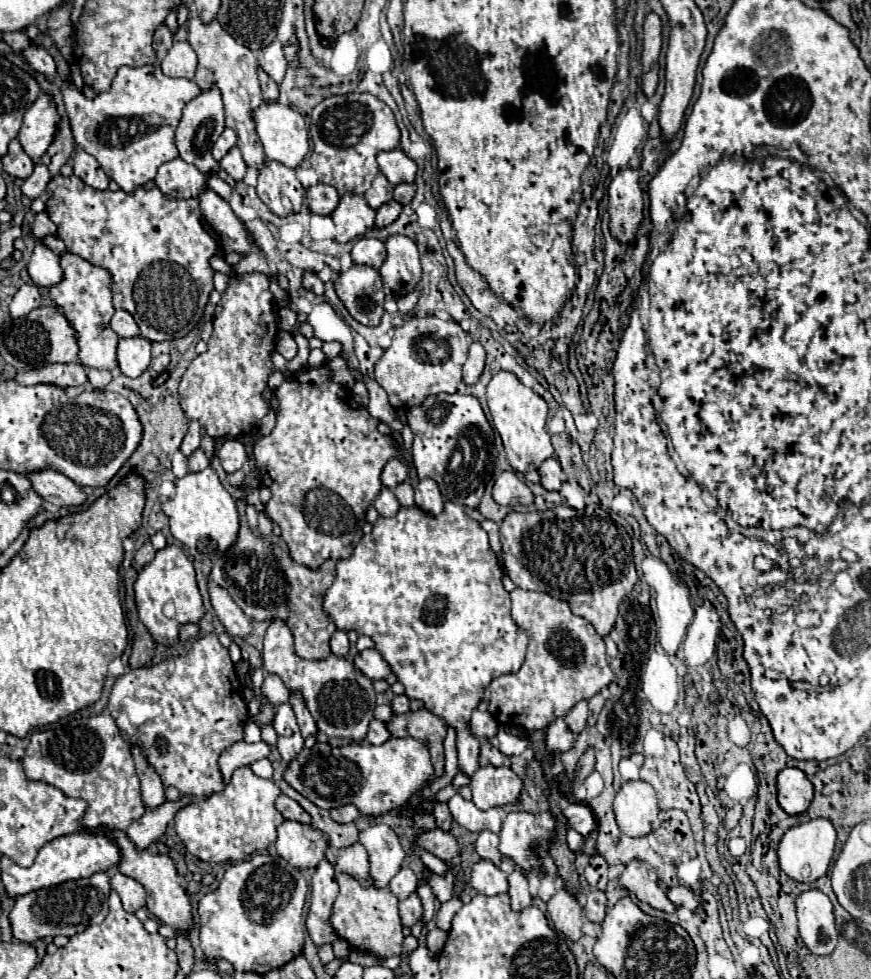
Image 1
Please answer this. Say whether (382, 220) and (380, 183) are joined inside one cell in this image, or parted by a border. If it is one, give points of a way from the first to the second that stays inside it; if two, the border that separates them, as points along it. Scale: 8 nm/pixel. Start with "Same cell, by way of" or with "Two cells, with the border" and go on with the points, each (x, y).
Two cells, with the border (376, 211), (381, 206), (383, 206), (383, 204), (386, 204), (387, 202), (389, 202), (389, 200), (393, 199)

